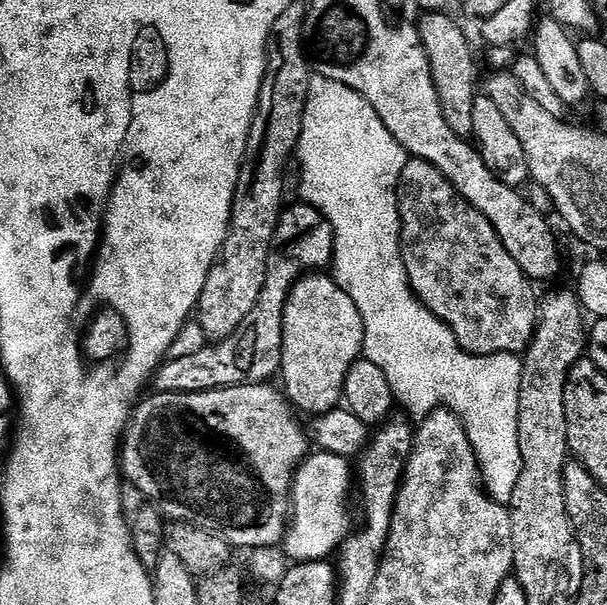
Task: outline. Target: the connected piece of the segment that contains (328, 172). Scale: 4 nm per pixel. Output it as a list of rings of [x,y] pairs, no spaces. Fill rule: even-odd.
[[[319,79],[310,89],[310,97],[306,100],[306,109],[304,110],[304,122],[300,130],[298,147],[296,149],[296,164],[302,167],[300,171],[300,196],[305,203],[316,211],[321,212],[322,217],[329,222],[330,229],[334,231],[334,258],[332,261],[332,275],[334,280],[343,291],[352,298],[356,310],[362,319],[362,329],[364,330],[364,342],[362,350],[365,359],[378,367],[378,371],[383,372],[387,382],[390,383],[390,390],[394,393],[394,399],[399,409],[403,408],[407,412],[405,415],[418,416],[425,418],[438,408],[448,408],[456,413],[462,419],[464,430],[468,434],[468,442],[478,459],[478,470],[480,473],[481,483],[491,500],[497,504],[509,505],[512,494],[516,490],[516,482],[520,478],[522,469],[522,451],[518,441],[518,410],[520,408],[520,382],[522,381],[522,360],[517,355],[502,352],[498,356],[471,356],[468,352],[463,352],[458,347],[458,340],[450,333],[450,329],[440,320],[436,320],[434,315],[419,302],[418,297],[410,290],[408,274],[402,261],[402,241],[401,224],[398,218],[398,190],[402,183],[402,171],[406,165],[408,154],[400,147],[394,136],[380,122],[378,115],[372,110],[372,106],[359,92],[352,88],[346,88],[342,84],[337,84],[334,80]]]

